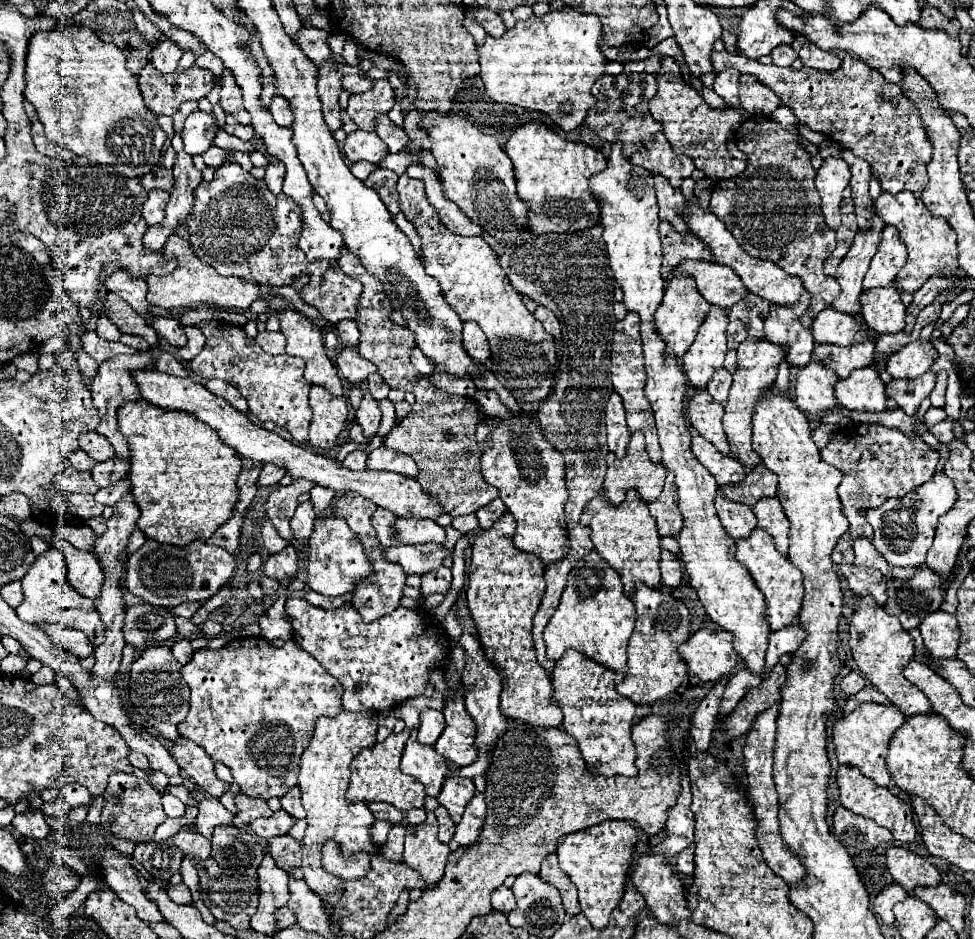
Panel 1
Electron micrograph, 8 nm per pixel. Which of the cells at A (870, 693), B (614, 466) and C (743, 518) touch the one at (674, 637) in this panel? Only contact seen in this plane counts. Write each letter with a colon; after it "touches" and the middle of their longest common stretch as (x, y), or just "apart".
A: apart
B: apart
C: apart

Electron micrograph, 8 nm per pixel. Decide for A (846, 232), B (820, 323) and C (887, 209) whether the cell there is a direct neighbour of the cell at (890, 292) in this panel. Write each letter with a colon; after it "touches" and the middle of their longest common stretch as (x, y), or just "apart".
A: apart
B: touches (872, 328)
C: touches (896, 288)

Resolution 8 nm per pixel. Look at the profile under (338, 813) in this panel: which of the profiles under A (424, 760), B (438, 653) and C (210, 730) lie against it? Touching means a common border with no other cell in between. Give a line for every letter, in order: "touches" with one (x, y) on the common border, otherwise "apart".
A: apart
B: touches (361, 710)
C: touches (309, 739)

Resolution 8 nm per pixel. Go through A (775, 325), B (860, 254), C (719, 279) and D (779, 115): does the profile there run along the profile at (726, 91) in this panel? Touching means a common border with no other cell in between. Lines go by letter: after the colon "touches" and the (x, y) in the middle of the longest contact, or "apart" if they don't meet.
A: apart
B: apart
C: apart
D: apart

